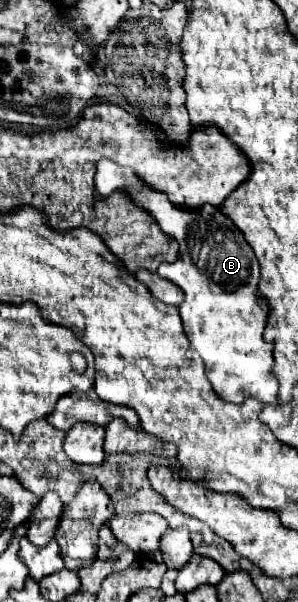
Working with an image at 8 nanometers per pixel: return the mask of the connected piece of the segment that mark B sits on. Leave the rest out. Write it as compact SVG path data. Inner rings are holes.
M101 159L97 163L97 173L95 173L95 197L105 199L115 191L129 195L131 201L137 203L137 207L141 207L143 211L147 211L153 217L153 221L161 227L163 233L167 233L169 237L173 237L179 243L179 261L183 261L183 263L179 263L179 261L161 263L157 273L163 279L169 279L175 285L179 285L185 293L185 299L179 305L183 327L191 341L191 347L199 353L199 357L205 363L205 375L207 375L209 383L213 385L213 389L225 401L231 401L231 403L243 403L243 399L247 399L247 397L259 399L261 403L277 403L277 379L271 375L273 345L263 341L263 327L267 323L269 307L263 303L263 299L259 297L259 291L257 291L259 263L255 259L253 249L249 247L249 243L245 241L241 231L235 227L235 223L227 215L223 215L219 209L215 209L213 205L203 205L199 209L187 209L187 207L169 203L165 193L149 187L137 173L133 173L133 169L119 167L117 163L113 163L109 159Z

